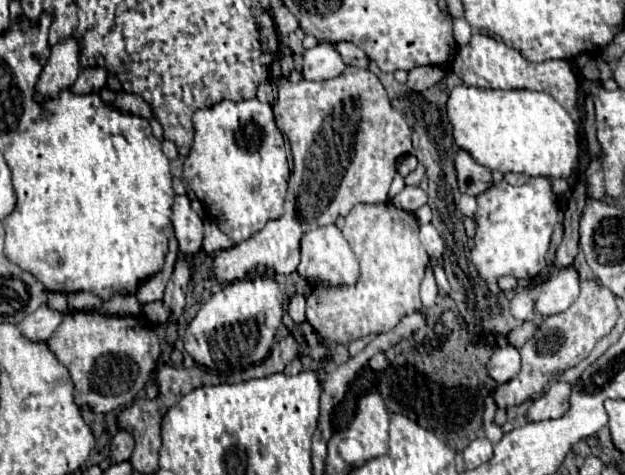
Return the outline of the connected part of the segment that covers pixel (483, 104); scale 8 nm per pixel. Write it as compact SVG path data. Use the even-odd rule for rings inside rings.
M456 86L448 94L446 114L452 124L454 142L478 164L528 176L568 178L578 164L578 126L570 114L546 92L536 90L486 90Z

